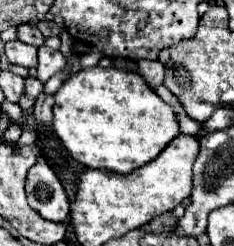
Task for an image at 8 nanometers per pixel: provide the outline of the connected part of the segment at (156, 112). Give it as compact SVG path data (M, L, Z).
M84 68L60 86L54 100L54 132L70 156L86 168L128 174L154 160L180 134L174 110L136 72Z

